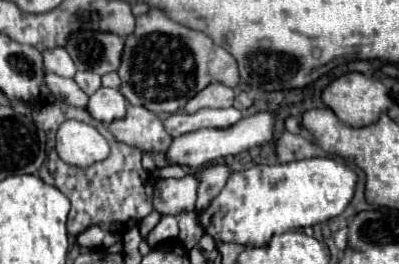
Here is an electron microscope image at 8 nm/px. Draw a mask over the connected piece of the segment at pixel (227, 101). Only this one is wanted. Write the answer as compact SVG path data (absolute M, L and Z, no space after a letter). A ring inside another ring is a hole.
M209 84L185 104L185 112L193 114L201 108L229 108L233 106L233 98L233 88L227 88L223 84Z

